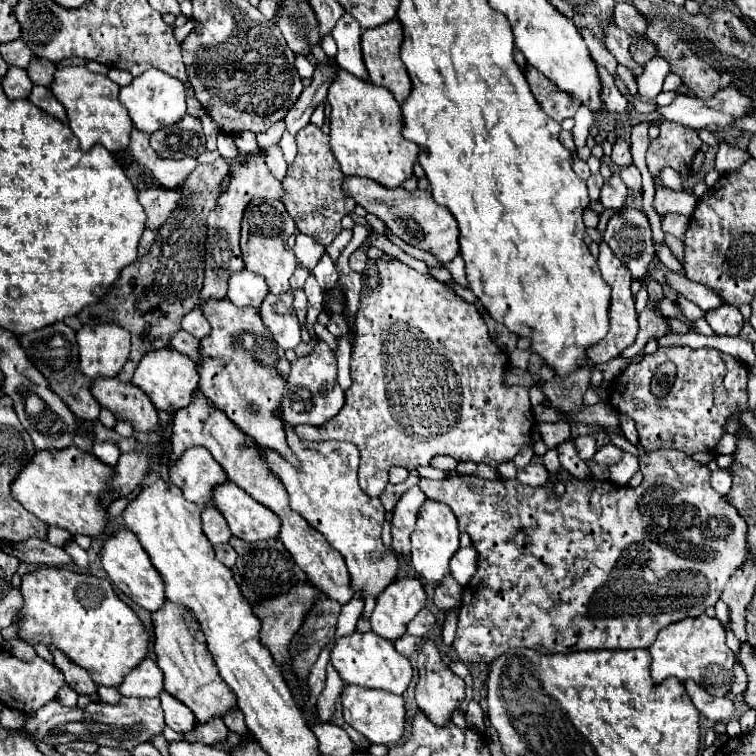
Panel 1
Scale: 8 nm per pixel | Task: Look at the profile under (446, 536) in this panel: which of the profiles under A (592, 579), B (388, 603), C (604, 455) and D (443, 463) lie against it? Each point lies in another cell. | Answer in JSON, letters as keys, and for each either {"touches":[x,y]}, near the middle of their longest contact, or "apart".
{"A":{"touches":[451,511]},"B":{"touches":[420,579]},"C":"apart","D":"apart"}

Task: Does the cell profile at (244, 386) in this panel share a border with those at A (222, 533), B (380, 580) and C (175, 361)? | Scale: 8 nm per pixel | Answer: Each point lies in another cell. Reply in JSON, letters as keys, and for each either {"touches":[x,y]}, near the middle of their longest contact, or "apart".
{"A":"apart","B":{"touches":[289,448]},"C":{"touches":[199,376]}}

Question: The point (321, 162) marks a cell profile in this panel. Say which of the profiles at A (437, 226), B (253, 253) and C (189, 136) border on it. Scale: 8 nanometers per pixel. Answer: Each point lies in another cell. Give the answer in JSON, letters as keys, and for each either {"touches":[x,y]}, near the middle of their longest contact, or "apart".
{"A":{"touches":[345,193]},"B":{"touches":[289,214]},"C":"apart"}

